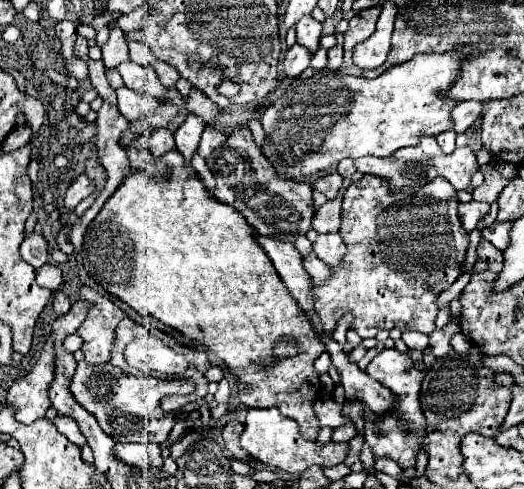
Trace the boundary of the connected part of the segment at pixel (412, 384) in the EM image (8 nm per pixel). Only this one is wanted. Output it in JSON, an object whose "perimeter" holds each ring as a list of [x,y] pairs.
{"perimeter":[[[384,348],[366,368],[366,372],[378,380],[382,386],[388,386],[396,394],[396,410],[378,416],[376,422],[366,420],[364,438],[372,448],[374,458],[392,458],[400,468],[410,468],[416,464],[416,452],[426,436],[426,422],[420,408],[420,386],[424,380],[424,370],[416,368],[408,354],[398,352],[396,348]]]}

